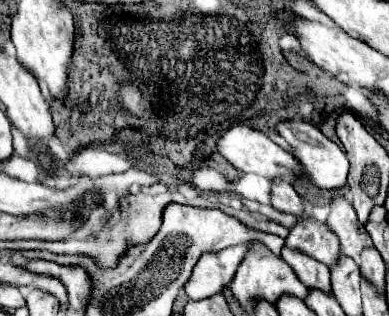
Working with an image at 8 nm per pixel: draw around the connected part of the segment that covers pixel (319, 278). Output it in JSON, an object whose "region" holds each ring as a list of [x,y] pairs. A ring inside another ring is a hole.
{"region":[[[283,247],[281,257],[293,267],[295,275],[307,289],[319,289],[327,295],[333,295],[331,273],[327,267],[319,265],[317,261],[311,261],[311,257],[303,257],[301,253],[291,253],[291,249],[287,247]]]}

